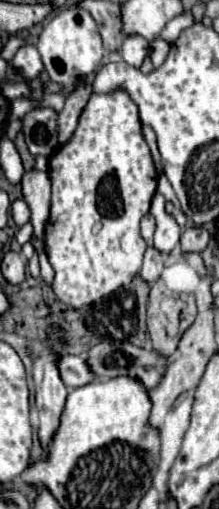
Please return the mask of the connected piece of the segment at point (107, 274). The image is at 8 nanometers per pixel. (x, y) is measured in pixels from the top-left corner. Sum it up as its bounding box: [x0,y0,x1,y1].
[46,90,158,308]

